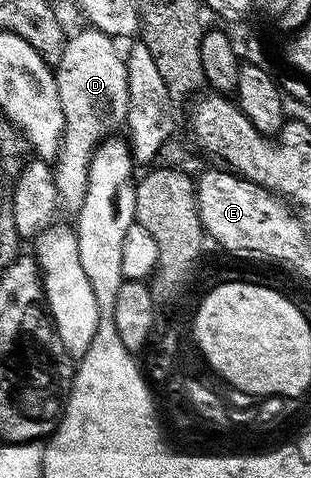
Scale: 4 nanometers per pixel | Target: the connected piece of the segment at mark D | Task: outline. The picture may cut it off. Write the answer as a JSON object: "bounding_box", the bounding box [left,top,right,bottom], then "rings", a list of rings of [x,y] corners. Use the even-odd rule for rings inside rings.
{"bounding_box":[54,27,130,213],"rings":[[[92,27],[73,34],[66,40],[63,55],[57,61],[54,77],[59,93],[60,107],[63,109],[64,137],[61,149],[55,159],[56,189],[62,208],[76,213],[81,209],[86,197],[89,160],[100,142],[112,136],[128,120],[130,109],[130,87],[127,83],[127,71],[124,56],[119,55],[114,38]]]}

